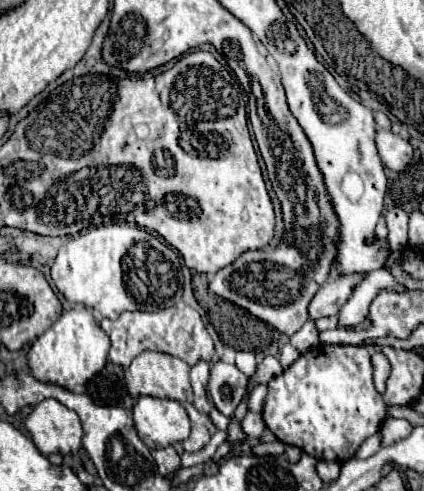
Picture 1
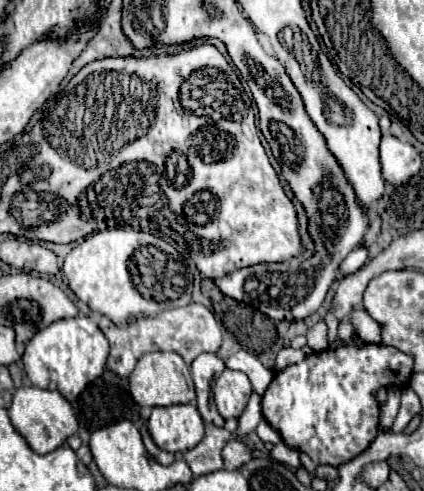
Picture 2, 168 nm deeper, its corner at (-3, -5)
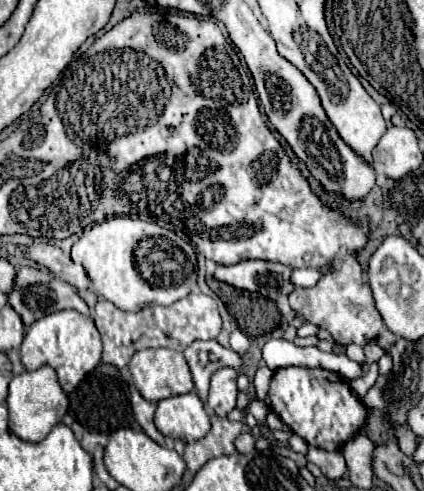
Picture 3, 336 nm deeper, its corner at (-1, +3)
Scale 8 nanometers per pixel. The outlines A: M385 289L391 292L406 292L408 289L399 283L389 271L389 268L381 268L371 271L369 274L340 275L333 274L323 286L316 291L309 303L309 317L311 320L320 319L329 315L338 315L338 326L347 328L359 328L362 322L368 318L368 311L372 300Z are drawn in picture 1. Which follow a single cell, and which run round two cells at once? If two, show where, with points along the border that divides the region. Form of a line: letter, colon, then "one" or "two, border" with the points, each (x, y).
A: two, border (366, 274), (353, 288), (349, 297), (338, 310), (339, 312)

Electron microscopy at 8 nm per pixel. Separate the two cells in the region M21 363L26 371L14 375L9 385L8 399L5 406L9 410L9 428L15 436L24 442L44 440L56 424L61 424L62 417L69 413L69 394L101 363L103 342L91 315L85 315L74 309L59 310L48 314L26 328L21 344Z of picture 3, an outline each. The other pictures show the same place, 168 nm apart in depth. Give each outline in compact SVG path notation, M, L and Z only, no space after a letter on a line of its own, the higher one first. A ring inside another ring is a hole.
M64 309L48 314L40 318L40 320L36 320L30 327L27 327L20 351L21 363L24 364L26 371L35 371L44 366L53 368L56 371L62 391L69 396L80 384L80 381L84 380L92 370L95 370L100 365L103 342L90 314L85 315L74 309Z
M49 366L35 371L24 371L14 375L9 385L8 399L5 406L9 410L9 428L15 436L24 442L44 440L56 424L61 424L62 417L69 413L69 397L60 387L56 371Z

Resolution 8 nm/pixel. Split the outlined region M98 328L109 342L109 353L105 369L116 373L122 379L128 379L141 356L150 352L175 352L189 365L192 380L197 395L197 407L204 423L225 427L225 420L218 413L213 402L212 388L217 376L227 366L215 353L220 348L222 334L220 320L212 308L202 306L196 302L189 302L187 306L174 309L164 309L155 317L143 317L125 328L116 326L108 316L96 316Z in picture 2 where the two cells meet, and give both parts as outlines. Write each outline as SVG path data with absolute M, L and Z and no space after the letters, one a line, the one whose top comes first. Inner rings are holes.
M189 302L187 306L174 309L164 309L155 317L143 317L125 328L116 326L108 316L96 316L98 328L109 342L109 353L105 369L116 373L122 379L128 379L141 356L150 352L175 352L183 358L187 365L191 365L204 352L215 353L220 348L222 334L220 320L212 308L202 306L196 302Z
M204 352L191 362L189 370L195 385L197 407L204 423L225 427L225 420L218 413L213 402L212 388L217 376L227 368L216 353Z

